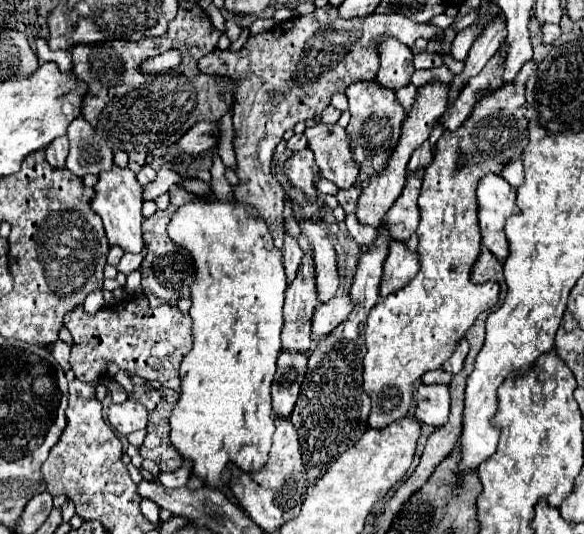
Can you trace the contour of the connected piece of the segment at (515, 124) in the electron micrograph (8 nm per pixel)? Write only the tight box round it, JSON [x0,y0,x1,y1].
[363,61,537,429]

